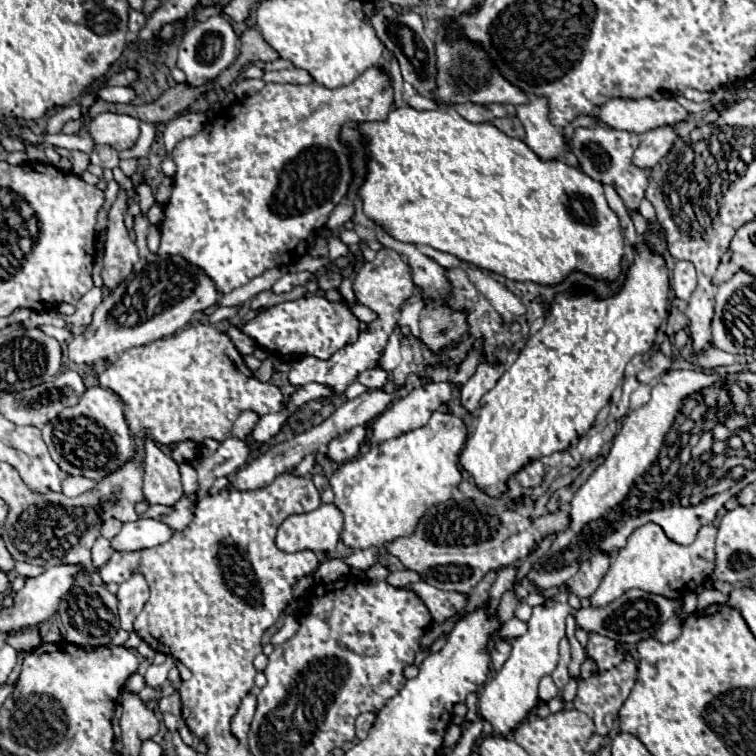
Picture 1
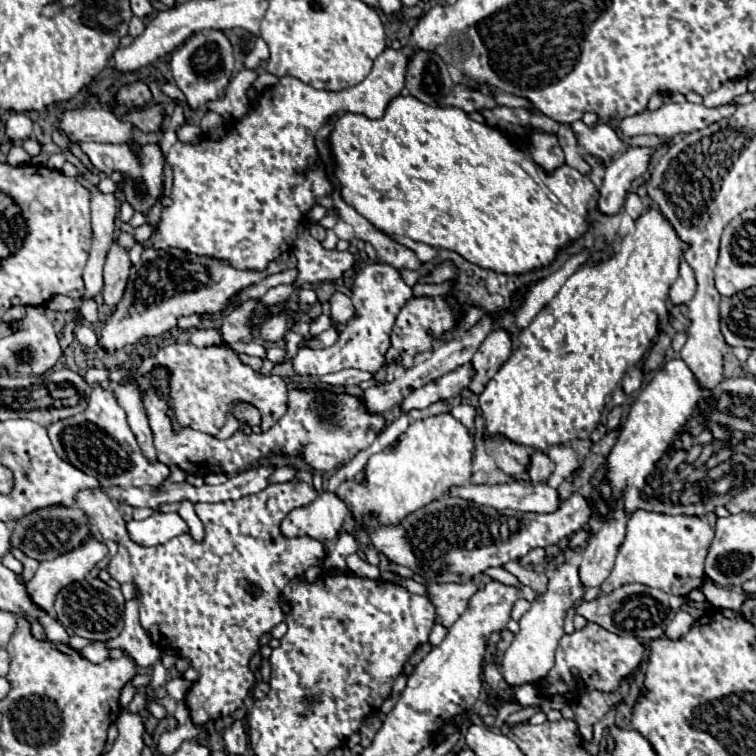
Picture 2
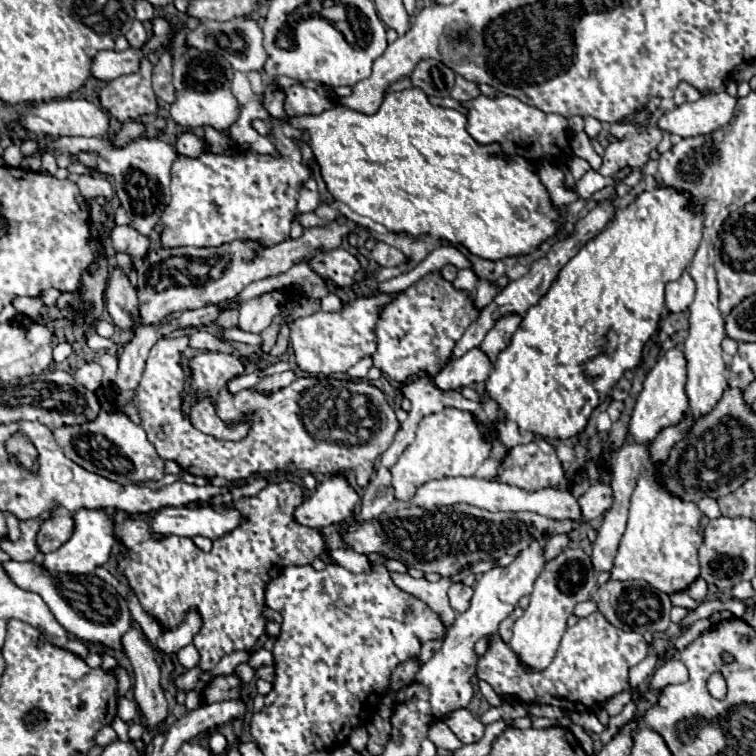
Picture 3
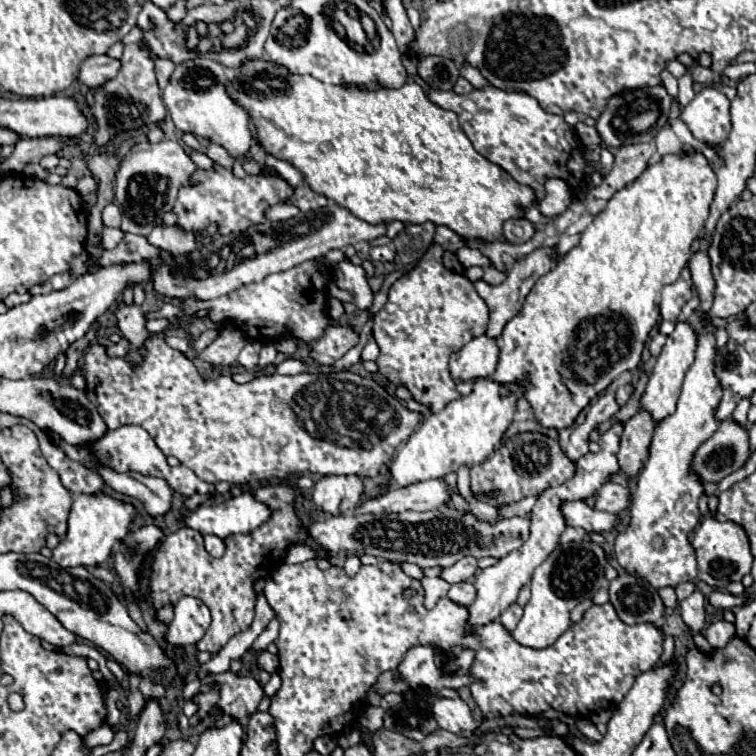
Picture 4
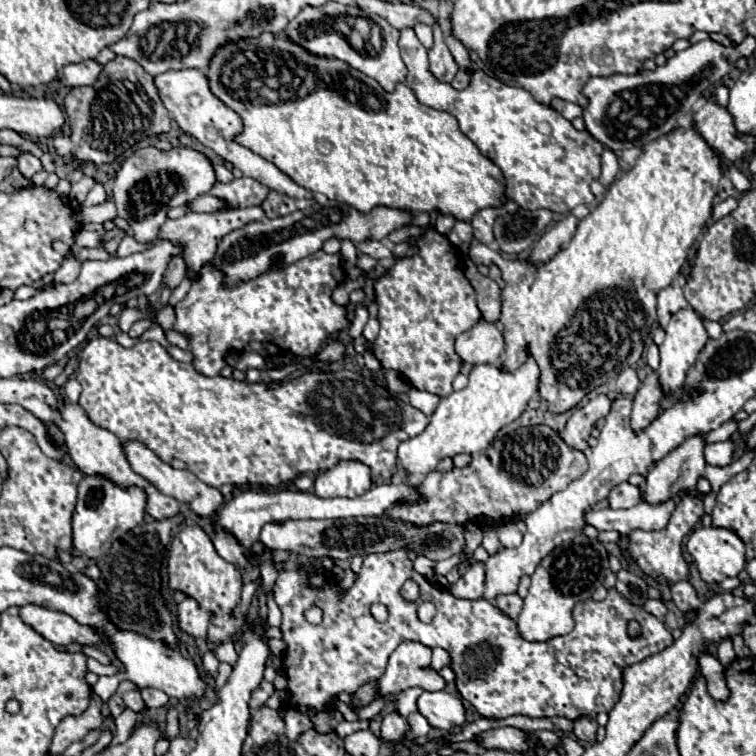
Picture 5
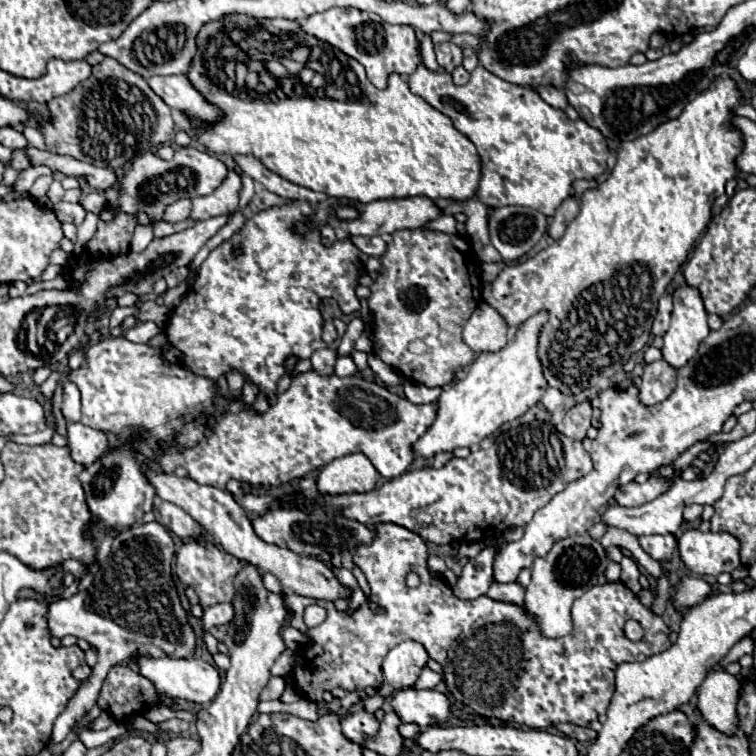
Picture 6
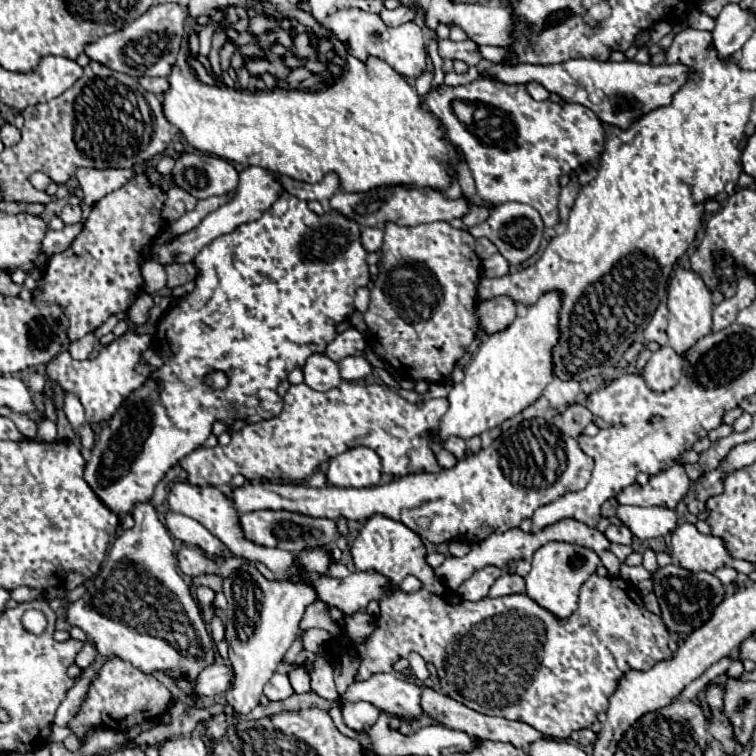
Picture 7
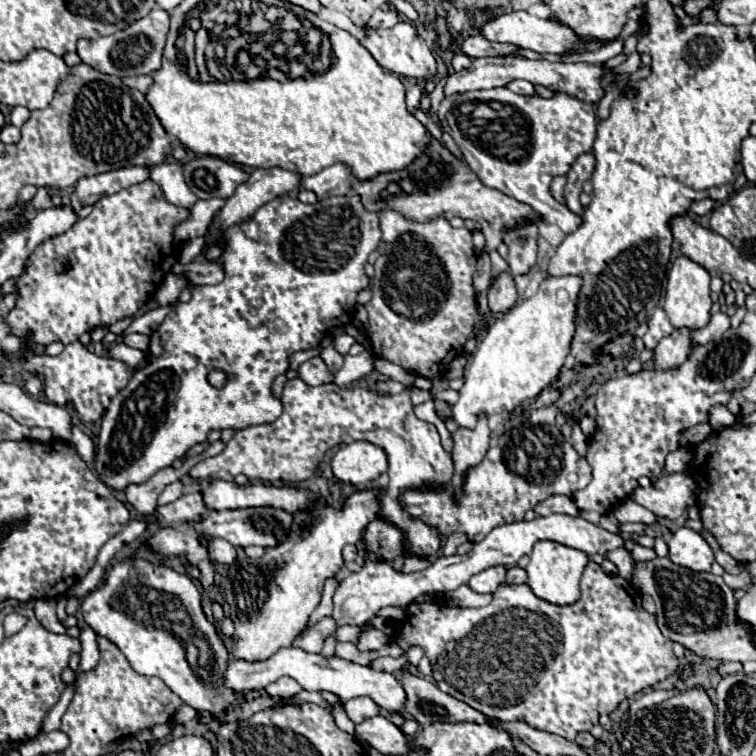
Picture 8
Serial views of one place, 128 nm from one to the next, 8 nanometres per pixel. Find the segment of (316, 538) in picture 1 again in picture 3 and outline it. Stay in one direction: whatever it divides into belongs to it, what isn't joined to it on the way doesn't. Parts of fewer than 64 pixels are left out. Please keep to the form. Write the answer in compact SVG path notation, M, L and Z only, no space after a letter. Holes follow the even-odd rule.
M330 476L318 484L316 492L306 498L294 512L298 524L308 528L326 528L352 516L358 494L340 476Z

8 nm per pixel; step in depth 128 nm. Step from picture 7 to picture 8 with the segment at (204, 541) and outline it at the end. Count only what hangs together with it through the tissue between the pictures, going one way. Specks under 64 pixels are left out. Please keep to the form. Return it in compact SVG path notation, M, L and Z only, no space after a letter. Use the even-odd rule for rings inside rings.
M210 538L208 552L210 552L210 560L218 564L232 564L236 560L236 548L224 538Z

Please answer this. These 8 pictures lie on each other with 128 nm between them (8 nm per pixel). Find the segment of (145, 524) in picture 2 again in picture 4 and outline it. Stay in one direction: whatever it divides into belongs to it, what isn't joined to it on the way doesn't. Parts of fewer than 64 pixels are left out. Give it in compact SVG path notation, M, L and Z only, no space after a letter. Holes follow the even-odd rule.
M240 494L224 502L208 502L192 512L186 512L180 520L184 526L198 530L202 536L212 534L226 538L230 534L244 534L256 530L270 516L268 506L254 500L252 494Z

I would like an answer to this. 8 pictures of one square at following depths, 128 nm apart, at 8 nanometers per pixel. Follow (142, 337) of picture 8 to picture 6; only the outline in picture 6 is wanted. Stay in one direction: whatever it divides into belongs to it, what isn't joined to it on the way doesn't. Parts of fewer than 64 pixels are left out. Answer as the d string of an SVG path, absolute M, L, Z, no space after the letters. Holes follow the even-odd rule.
M124 336L104 338L98 344L90 344L86 348L84 364L78 370L68 372L68 380L82 392L82 424L102 432L112 432L118 440L130 444L148 460L154 460L168 474L174 472L176 466L184 466L192 480L220 490L226 488L230 478L238 482L244 480L252 486L280 486L294 478L304 478L308 472L320 470L328 462L354 452L366 454L374 468L386 480L390 480L406 472L414 458L412 444L436 418L436 408L432 404L416 406L406 398L392 394L388 388L364 380L362 376L320 376L314 374L314 370L292 376L290 388L278 394L268 412L258 414L246 406L242 398L220 396L216 382L194 374L182 364L166 364L160 348L150 344L134 344ZM200 416L212 418L212 432L206 434L196 446L180 450L174 444L176 432Z

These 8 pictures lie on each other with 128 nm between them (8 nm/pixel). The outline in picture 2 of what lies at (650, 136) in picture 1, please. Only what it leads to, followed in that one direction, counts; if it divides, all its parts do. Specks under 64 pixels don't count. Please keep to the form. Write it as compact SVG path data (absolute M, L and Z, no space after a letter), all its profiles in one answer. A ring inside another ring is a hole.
M630 146L624 156L612 160L606 168L606 176L600 186L598 210L604 214L616 214L622 210L628 186L640 178L654 158L654 148Z

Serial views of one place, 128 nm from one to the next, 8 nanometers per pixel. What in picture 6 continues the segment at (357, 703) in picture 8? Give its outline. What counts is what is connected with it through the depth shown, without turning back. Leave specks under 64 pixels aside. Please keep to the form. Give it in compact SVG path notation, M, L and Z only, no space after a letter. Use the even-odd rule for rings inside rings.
M362 702L354 704L350 708L350 712L342 720L342 734L350 742L356 742L356 744L364 746L368 736L376 736L376 732L378 732L378 722L376 722L376 718L372 714L368 714L362 708Z

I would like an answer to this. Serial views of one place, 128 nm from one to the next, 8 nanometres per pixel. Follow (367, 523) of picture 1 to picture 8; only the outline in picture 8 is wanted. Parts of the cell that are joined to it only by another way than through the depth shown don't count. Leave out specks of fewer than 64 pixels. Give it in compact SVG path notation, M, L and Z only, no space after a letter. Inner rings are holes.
M562 276L562 278L544 278L540 290L516 304L506 314L498 316L478 340L476 352L472 354L472 364L466 368L464 386L460 388L460 398L452 404L452 420L460 428L474 428L480 414L492 416L500 412L512 412L522 400L534 400L558 374L564 366L572 332L574 332L574 312L576 312L576 296L580 290L580 278Z

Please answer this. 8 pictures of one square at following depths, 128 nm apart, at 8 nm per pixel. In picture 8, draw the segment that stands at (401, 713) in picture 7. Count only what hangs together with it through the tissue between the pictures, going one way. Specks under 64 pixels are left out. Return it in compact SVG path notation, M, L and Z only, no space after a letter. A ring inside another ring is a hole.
M294 646L282 648L280 652L276 652L276 656L272 656L272 660L266 660L260 664L248 664L246 660L230 660L228 668L224 670L224 686L230 690L236 690L236 692L262 690L270 682L274 682L282 676L294 678L304 690L310 690L310 692L328 690L328 692L336 694L342 702L350 700L350 698L368 696L380 708L384 708L388 712L400 712L406 704L406 692L394 674L378 672L378 670L372 670L370 666L360 666L360 664L354 664L354 662L348 662L348 660L342 660L336 656L324 658L320 654L308 654L302 648L294 648Z

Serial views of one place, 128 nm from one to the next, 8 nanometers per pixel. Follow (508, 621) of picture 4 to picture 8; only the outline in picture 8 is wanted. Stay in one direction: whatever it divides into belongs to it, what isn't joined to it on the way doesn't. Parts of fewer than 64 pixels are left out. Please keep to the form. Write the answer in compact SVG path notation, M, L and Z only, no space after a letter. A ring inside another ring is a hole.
M518 566L508 568L504 584L524 584L524 582L526 582L526 572L522 568L518 568Z

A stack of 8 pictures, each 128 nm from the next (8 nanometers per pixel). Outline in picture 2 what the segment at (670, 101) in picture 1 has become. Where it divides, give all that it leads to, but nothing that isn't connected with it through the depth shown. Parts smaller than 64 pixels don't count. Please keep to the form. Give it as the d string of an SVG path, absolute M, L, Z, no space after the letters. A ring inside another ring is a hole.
M670 102L670 104L662 104L658 110L644 110L640 114L622 118L620 120L620 132L624 136L628 136L628 138L640 136L640 134L654 134L654 136L660 136L660 138L670 138L670 136L676 136L676 134L706 128L708 124L714 124L714 122L718 122L722 118L728 118L728 116L732 116L734 108L736 106L732 106L732 104L720 106L720 108L706 108L704 104L690 104L690 102L676 104L676 102Z

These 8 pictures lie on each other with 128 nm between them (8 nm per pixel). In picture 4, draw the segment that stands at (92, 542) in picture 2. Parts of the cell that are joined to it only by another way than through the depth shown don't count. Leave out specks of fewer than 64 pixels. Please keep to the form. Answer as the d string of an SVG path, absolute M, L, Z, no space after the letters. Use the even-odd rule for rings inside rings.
M108 494L96 496L74 496L74 504L68 518L68 532L60 540L60 544L52 550L52 560L62 568L86 566L94 568L108 560L112 546L116 540L122 540L128 534L128 526L134 518L134 506L114 500Z

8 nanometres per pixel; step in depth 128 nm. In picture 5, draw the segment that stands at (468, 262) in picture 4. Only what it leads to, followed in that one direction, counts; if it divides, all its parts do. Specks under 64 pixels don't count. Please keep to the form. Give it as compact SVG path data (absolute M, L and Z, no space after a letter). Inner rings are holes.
M676 128L644 146L644 154L636 160L634 168L610 186L598 208L578 222L578 230L568 248L558 252L550 262L532 266L522 260L504 260L484 244L470 246L469 259L476 265L496 264L506 282L500 316L506 342L502 370L516 372L526 356L534 356L540 366L538 394L548 402L552 414L562 414L574 408L590 390L614 380L622 368L636 366L650 326L656 320L656 294L674 282L692 244L712 216L712 202L720 178L720 160L704 138L694 128Z

